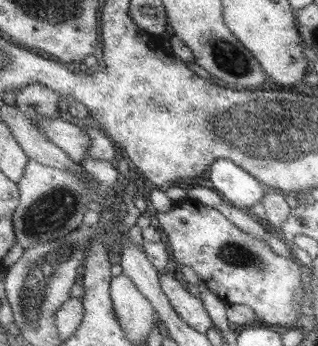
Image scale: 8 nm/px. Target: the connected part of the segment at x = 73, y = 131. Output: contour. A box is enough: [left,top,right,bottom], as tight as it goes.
[38,117,90,164]

